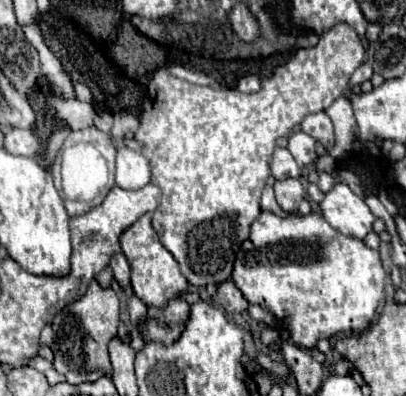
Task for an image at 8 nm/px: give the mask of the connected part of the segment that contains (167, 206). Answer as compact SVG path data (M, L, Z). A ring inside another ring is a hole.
M340 23L326 31L318 45L296 51L288 63L260 83L260 91L256 93L194 85L172 77L166 69L154 73L144 93L140 127L134 139L140 143L142 155L150 161L152 183L162 189L162 201L152 215L152 227L160 243L178 261L188 283L220 285L230 279L236 251L248 237L252 221L260 215L260 193L270 177L270 153L274 153L276 139L298 129L306 115L328 109L348 89L348 81L362 61L364 47L360 37L352 27Z

